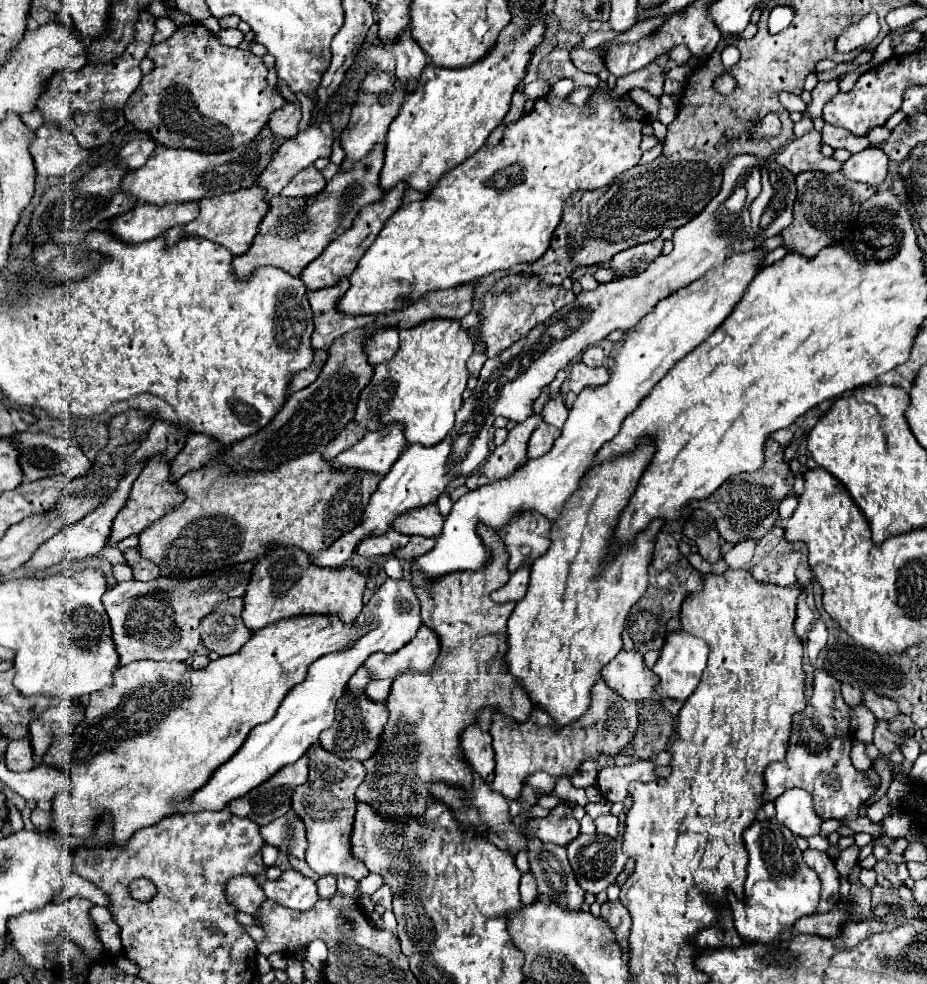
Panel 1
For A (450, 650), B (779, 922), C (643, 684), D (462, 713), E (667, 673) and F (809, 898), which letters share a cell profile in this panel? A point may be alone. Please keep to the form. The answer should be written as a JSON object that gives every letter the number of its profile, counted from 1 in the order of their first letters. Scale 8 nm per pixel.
{"A":1,"B":2,"C":3,"D":1,"E":4,"F":2}

